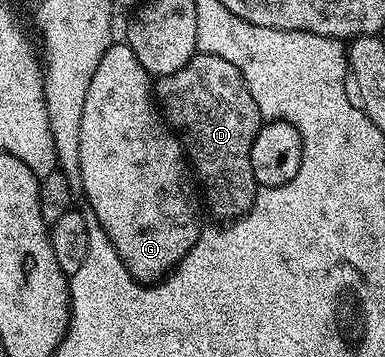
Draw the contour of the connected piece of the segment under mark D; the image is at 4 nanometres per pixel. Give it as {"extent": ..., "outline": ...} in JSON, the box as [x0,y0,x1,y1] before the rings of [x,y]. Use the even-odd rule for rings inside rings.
{"extent":[153,53,265,220],"outline":[[[197,53],[181,69],[177,69],[177,73],[158,76],[153,83],[153,95],[164,120],[183,145],[187,162],[201,188],[202,202],[215,218],[212,220],[243,218],[255,200],[257,184],[253,177],[251,150],[253,141],[265,122],[263,114],[257,109],[257,101],[253,101],[253,93],[249,93],[245,85],[243,74],[223,57]]]}

